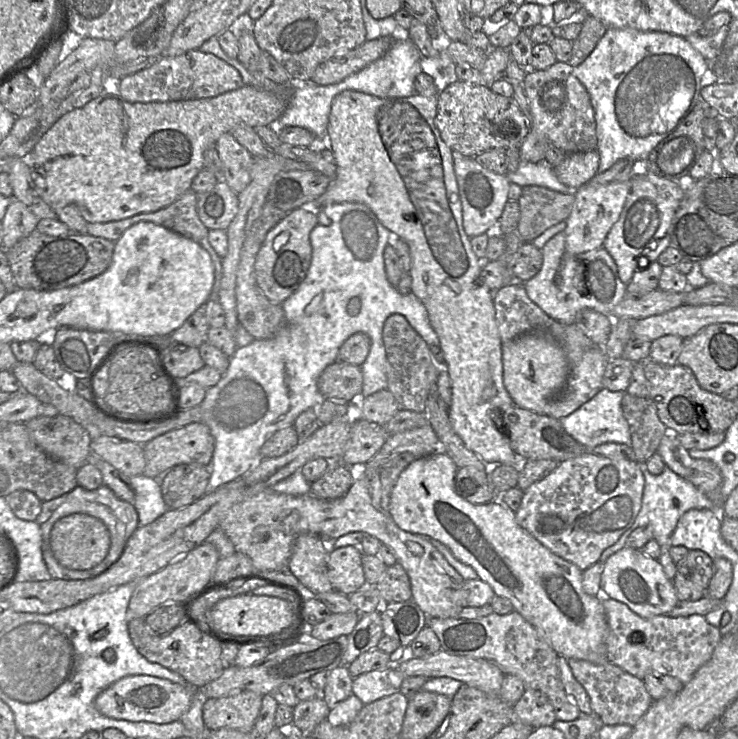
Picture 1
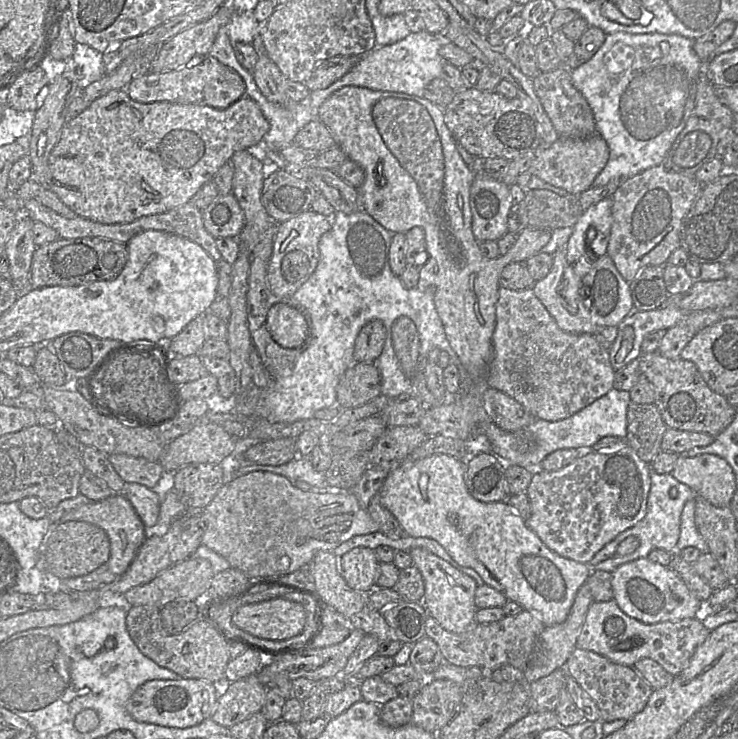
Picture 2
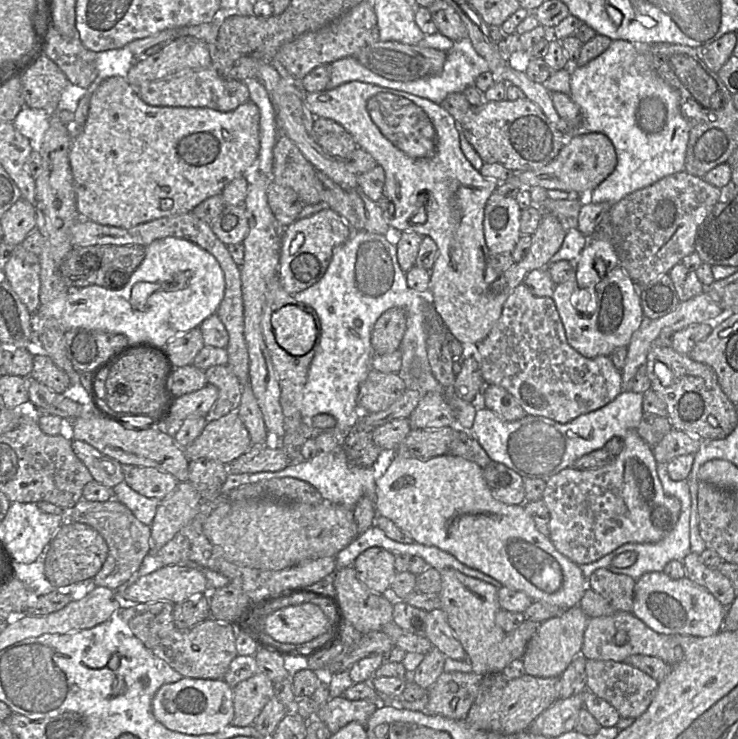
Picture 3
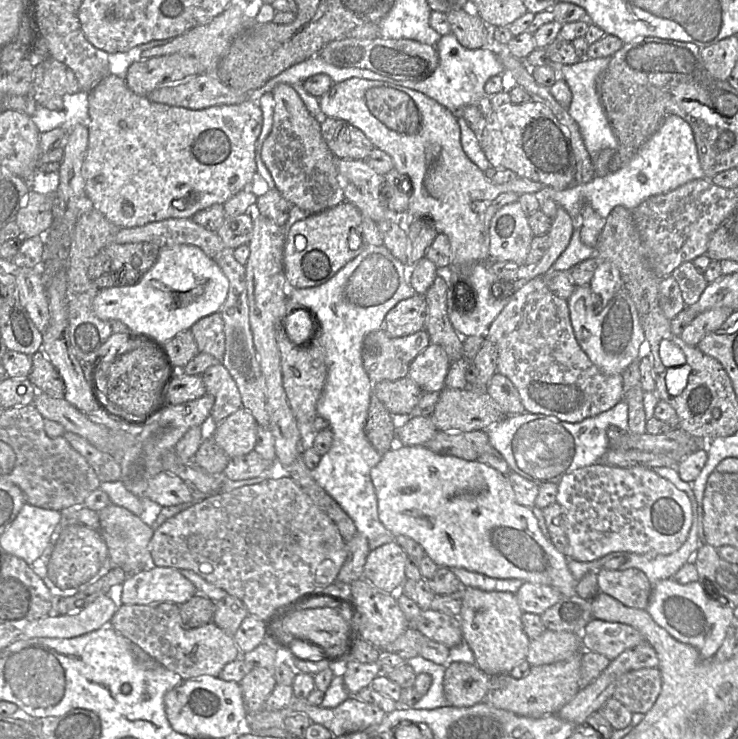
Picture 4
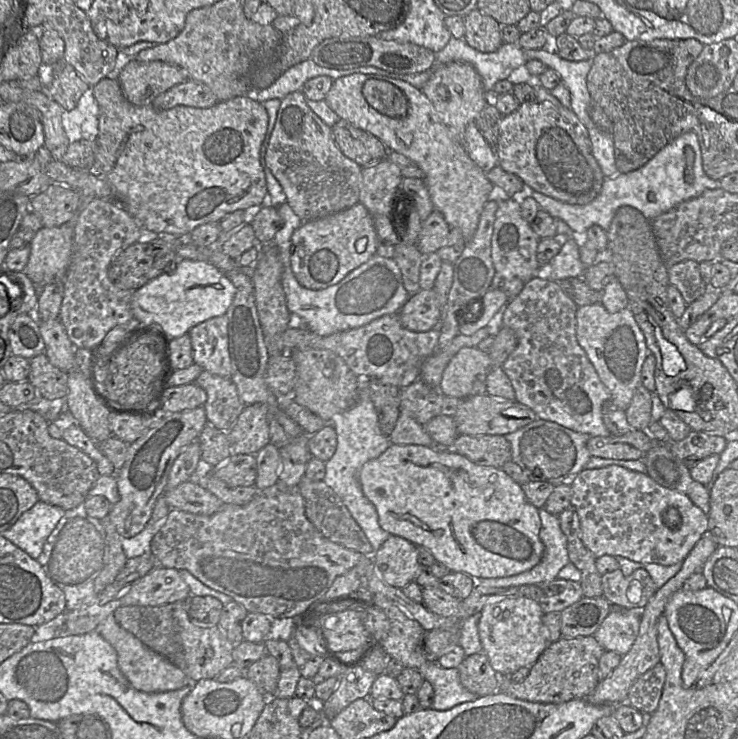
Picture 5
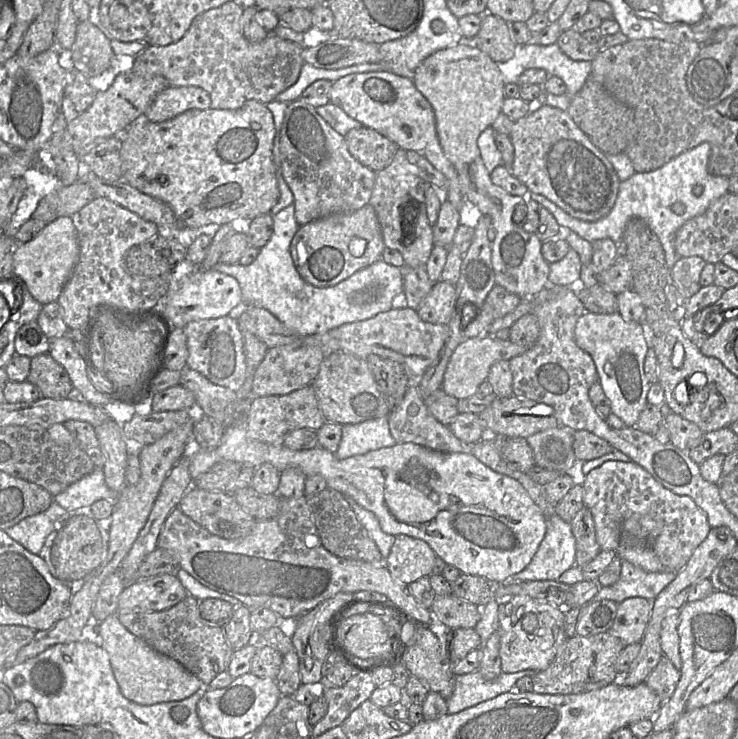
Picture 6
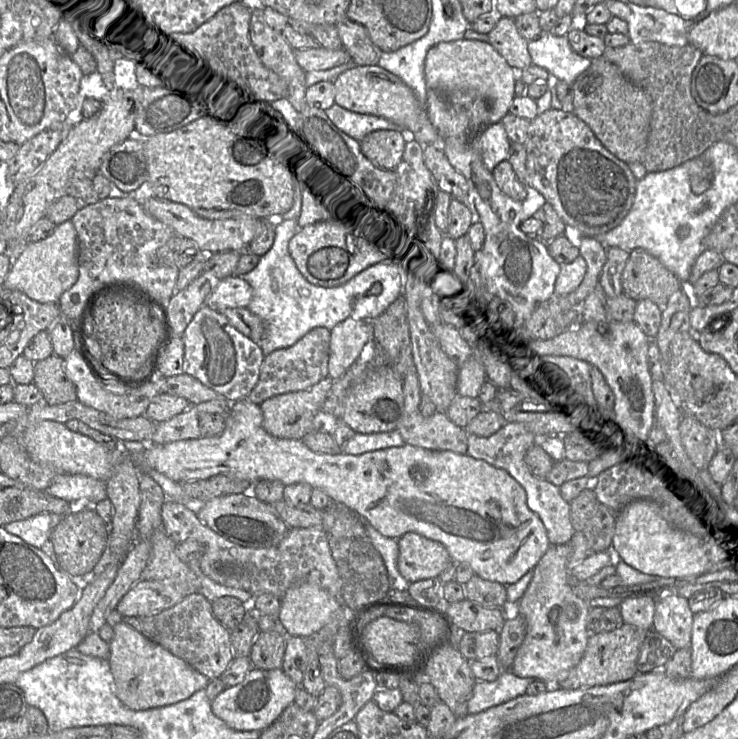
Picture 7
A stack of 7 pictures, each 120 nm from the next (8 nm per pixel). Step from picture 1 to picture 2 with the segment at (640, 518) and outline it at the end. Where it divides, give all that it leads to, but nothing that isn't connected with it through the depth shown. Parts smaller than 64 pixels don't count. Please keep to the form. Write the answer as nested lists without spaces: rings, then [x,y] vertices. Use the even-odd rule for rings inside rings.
[[[650,467],[651,488],[647,503],[647,513],[645,517],[633,527],[621,532],[614,540],[623,541],[629,536],[639,539],[640,545],[634,552],[626,556],[613,556],[596,566],[591,567],[591,573],[597,570],[608,571],[612,573],[619,566],[628,562],[647,558],[654,549],[662,549],[667,552],[676,551],[676,545],[680,536],[681,514],[687,501],[696,498],[695,492],[686,484],[679,482],[671,473],[660,474]]]

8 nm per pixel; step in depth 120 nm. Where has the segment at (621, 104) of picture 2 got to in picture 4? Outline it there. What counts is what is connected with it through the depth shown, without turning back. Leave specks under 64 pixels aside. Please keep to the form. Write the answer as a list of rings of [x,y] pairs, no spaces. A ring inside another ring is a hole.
[[[610,57],[581,58],[575,64],[555,66],[559,77],[566,81],[572,92],[572,101],[567,107],[567,111],[578,124],[590,157],[597,157],[597,154],[603,149],[611,149],[615,152],[618,146],[618,141],[612,131],[596,90],[596,80],[606,70],[609,61]],[[677,115],[666,118],[661,127],[639,149],[628,164],[605,176],[596,176],[581,185],[571,185],[557,191],[545,187],[538,191],[537,199],[551,199],[562,207],[574,220],[574,229],[581,224],[581,208],[589,204],[603,219],[606,219],[616,206],[633,210],[651,196],[672,191],[685,183],[706,178],[701,168],[697,148],[690,125]]]

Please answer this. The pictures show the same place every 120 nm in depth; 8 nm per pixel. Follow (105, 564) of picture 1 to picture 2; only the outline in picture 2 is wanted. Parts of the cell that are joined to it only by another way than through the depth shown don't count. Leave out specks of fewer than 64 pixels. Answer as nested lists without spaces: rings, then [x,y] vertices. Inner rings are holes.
[[[113,494],[108,498],[92,501],[67,512],[57,522],[57,525],[68,521],[84,521],[93,524],[107,534],[110,541],[110,557],[107,561],[110,571],[117,576],[129,568],[141,545],[147,538],[147,528],[144,526],[135,509],[123,494]]]

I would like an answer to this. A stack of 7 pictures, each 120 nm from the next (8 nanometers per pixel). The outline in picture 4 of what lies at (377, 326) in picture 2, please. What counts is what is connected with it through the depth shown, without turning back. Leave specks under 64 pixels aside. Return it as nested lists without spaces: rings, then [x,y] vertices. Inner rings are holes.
[[[416,293],[398,302],[386,314],[382,328],[391,337],[403,337],[425,329],[426,320],[425,296]]]

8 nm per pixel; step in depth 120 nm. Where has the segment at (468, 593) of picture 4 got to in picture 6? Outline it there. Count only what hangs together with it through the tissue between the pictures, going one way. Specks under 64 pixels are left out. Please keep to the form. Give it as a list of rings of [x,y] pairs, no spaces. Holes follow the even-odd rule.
[[[516,595],[502,600],[498,607],[502,672],[545,670],[554,660],[560,646],[568,638],[565,630],[565,617],[565,609],[529,596]],[[528,613],[536,615],[538,620],[537,629],[529,633],[522,627],[522,618]]]

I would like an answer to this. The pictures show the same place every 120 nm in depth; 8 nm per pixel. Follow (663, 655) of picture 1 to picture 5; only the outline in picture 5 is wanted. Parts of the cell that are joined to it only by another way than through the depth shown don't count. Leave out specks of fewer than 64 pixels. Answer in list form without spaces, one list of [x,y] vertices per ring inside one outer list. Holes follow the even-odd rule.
[[[613,608],[593,637],[605,651],[625,655],[639,633],[642,610]]]

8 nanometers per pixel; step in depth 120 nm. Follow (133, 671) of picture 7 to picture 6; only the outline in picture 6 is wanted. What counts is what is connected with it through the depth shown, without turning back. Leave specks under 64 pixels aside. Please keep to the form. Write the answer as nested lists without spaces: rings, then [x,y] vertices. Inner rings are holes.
[[[117,613],[109,615],[99,625],[99,636],[111,662],[119,689],[128,700],[140,705],[180,701],[200,689],[203,682],[176,660],[156,651],[144,640],[126,629]]]

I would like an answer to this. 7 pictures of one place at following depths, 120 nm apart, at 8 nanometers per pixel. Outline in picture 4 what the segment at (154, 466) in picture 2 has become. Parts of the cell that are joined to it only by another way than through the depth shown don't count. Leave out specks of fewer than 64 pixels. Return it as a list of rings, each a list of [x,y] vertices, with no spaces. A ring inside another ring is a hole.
[[[164,470],[150,480],[146,497],[162,507],[192,504],[195,501],[192,488],[178,476]]]

